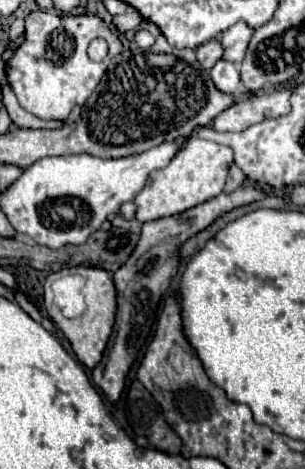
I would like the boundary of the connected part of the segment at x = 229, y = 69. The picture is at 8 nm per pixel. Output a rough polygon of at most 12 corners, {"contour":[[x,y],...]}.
{"contour":[[219,59],[211,69],[215,87],[237,93],[241,77],[235,63]]}

